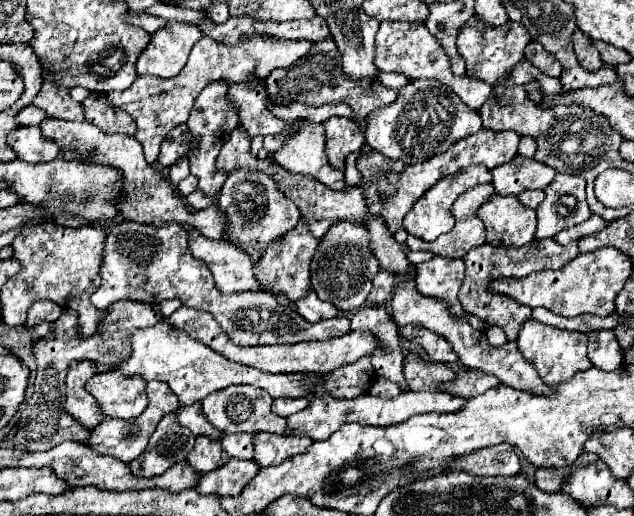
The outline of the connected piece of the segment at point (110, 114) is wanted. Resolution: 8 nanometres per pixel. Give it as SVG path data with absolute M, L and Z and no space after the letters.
M90 94L82 106L84 120L96 124L100 130L108 134L134 134L132 118L118 108L110 108L110 104L106 104L106 94Z

